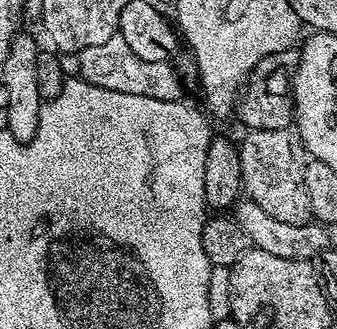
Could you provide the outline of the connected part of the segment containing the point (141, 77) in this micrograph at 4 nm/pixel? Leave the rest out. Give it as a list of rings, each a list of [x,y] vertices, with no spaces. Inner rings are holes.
[[[119,33],[98,46],[87,46],[76,55],[78,77],[111,93],[133,94],[137,97],[157,98],[159,101],[176,103],[182,99],[182,79],[169,62],[146,62],[125,43]]]

